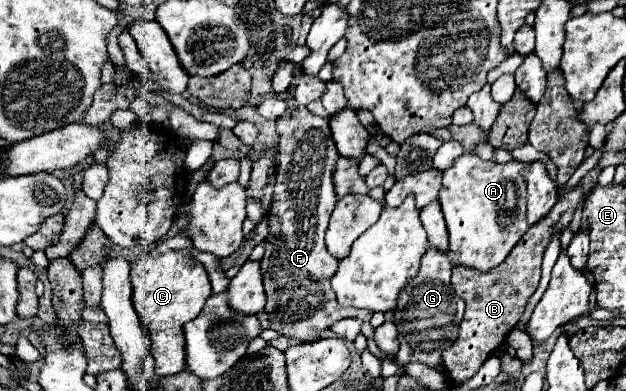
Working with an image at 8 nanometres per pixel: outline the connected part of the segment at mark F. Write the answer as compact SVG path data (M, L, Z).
M296 108L278 118L276 124L280 134L278 174L270 202L270 236L264 240L266 254L262 258L262 276L268 298L266 312L274 330L282 332L286 338L310 342L316 340L324 328L330 328L342 318L370 320L372 312L338 306L334 292L328 288L330 278L338 268L338 260L328 252L324 232L338 200L332 172L340 158L328 120L312 116L306 108Z

